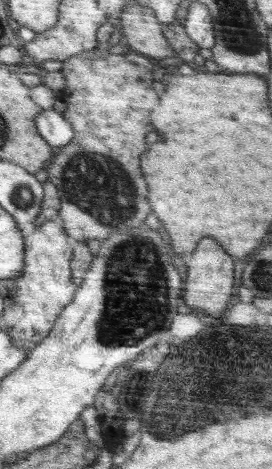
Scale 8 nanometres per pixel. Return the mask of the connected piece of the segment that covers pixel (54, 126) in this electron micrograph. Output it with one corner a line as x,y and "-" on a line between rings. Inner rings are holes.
55,109
43,110
36,118
39,133
54,148
63,148
74,138
74,130
64,116

